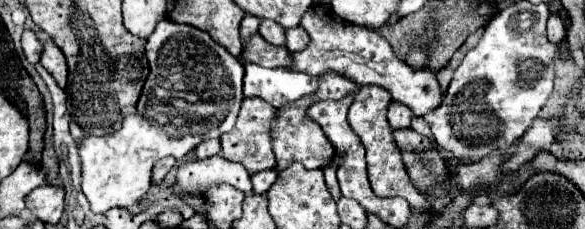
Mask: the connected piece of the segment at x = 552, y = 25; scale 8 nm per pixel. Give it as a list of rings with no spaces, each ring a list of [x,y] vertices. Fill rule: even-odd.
[[[551,16],[549,22],[547,22],[547,38],[553,42],[553,44],[559,44],[565,40],[565,24],[559,16]]]

